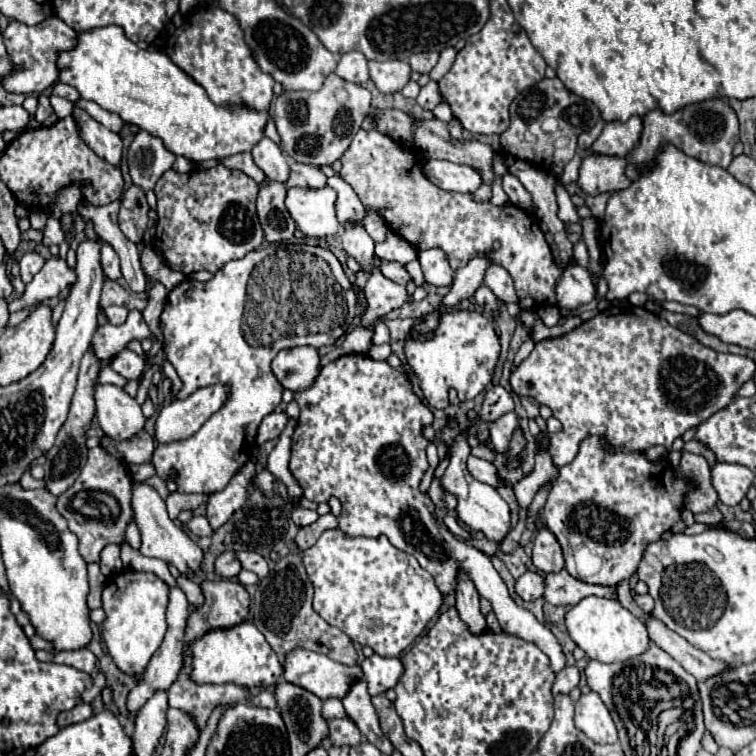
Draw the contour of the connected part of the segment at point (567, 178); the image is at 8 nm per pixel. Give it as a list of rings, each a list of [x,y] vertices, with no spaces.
[[[577,153],[575,157],[564,167],[564,171],[560,176],[563,185],[568,185],[578,179],[579,167],[582,162],[582,155]]]

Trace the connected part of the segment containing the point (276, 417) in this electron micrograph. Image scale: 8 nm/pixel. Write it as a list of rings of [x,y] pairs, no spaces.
[[[272,411],[270,415],[266,415],[258,427],[258,437],[256,437],[258,445],[262,445],[268,439],[276,439],[286,427],[286,421],[288,421],[288,415],[282,411]]]

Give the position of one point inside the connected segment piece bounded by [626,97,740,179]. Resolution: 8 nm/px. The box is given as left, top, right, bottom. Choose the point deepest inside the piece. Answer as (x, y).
(708, 130)

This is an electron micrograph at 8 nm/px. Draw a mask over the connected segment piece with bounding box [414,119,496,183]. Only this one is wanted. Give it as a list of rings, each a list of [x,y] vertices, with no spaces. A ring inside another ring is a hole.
[[[440,119],[420,121],[414,135],[416,149],[426,159],[446,159],[452,163],[466,163],[470,167],[478,167],[486,175],[484,183],[492,183],[492,157],[494,149],[490,145],[478,141],[456,141],[448,133],[448,125]]]

